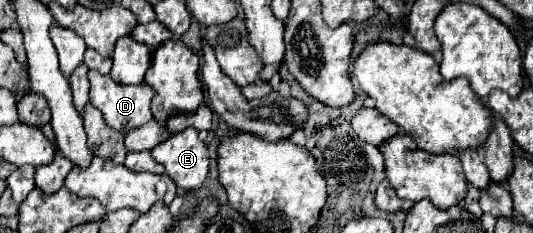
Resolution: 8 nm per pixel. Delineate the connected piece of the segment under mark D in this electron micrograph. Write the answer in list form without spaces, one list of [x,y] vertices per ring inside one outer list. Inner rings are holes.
[[[96,70],[88,72],[90,102],[102,112],[106,124],[118,132],[128,132],[144,122],[152,120],[150,100],[154,90],[148,84],[124,86],[110,76],[102,76]]]

